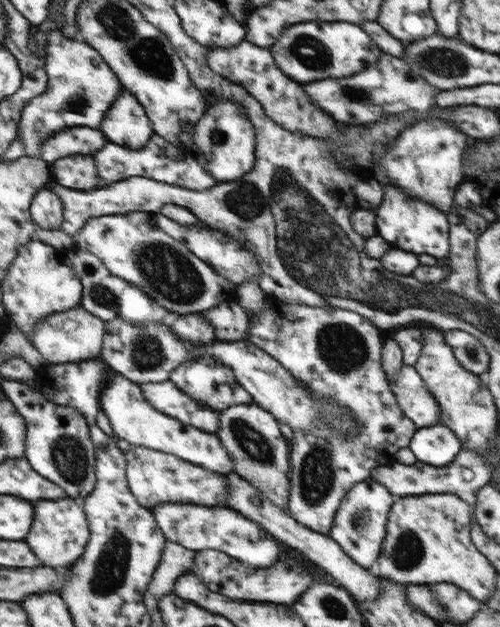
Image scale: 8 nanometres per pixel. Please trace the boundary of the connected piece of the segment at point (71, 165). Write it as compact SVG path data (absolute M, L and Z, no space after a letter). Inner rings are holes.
M81 154L67 156L51 163L51 179L63 187L73 188L79 191L94 190L97 187L103 186L103 183L99 185L99 179L97 179L95 161L91 157Z

